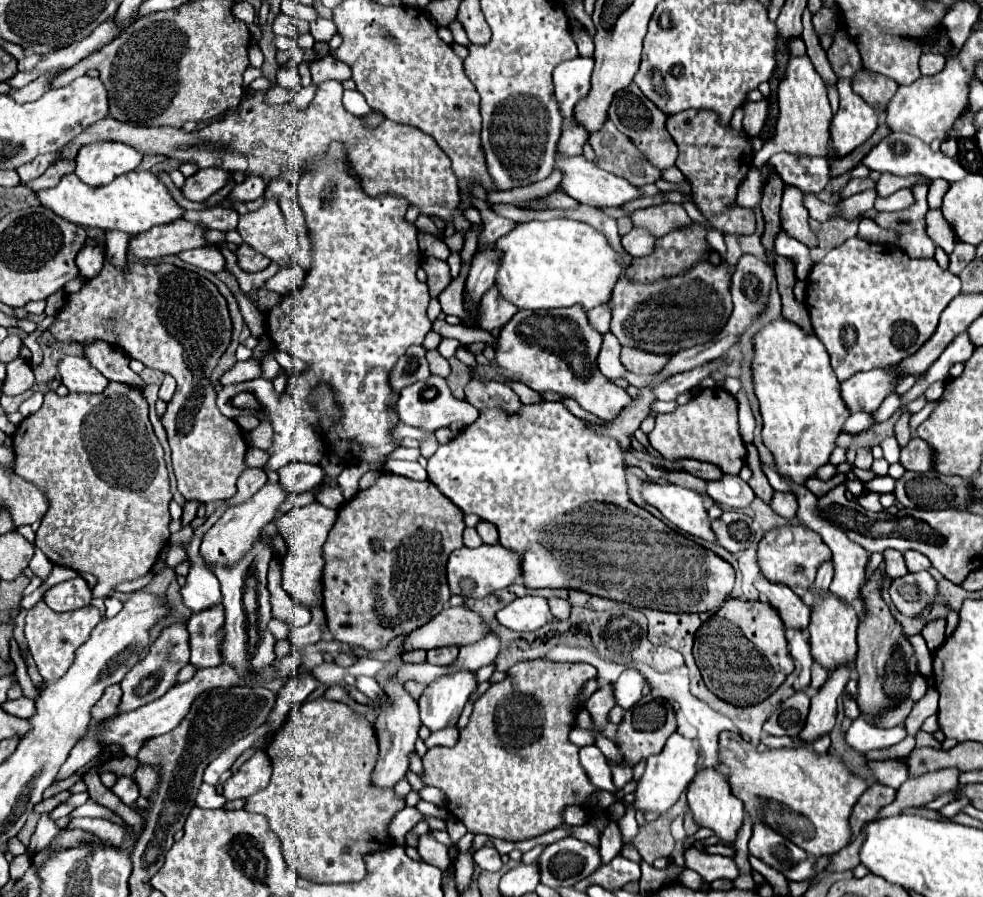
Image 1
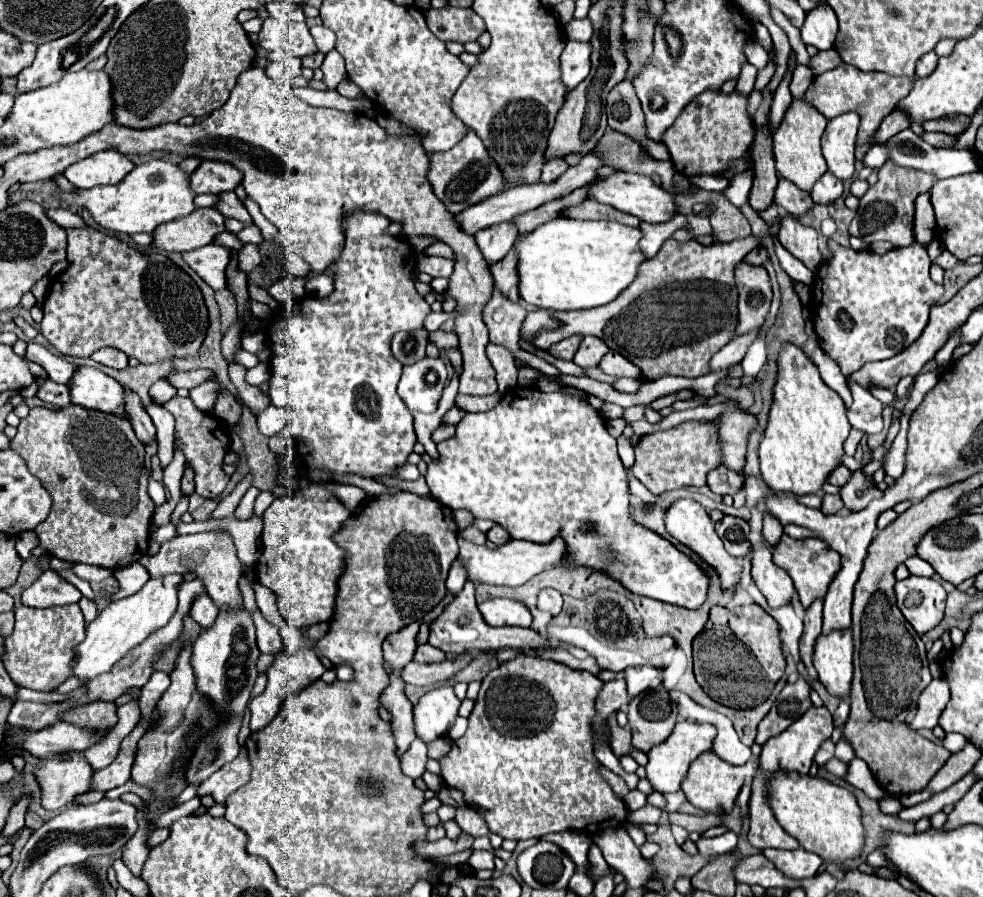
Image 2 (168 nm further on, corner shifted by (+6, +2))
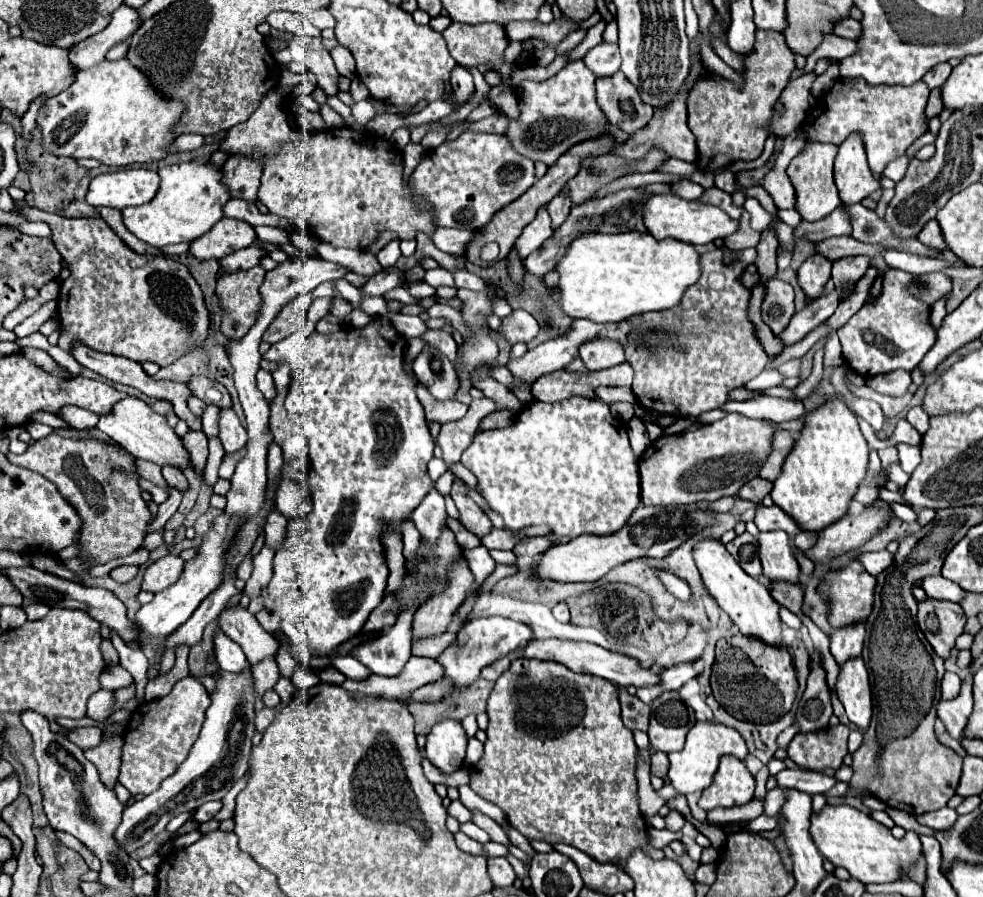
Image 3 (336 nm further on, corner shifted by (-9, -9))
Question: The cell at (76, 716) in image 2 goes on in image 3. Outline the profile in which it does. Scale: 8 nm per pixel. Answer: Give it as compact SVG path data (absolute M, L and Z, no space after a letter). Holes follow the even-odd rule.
M122 735L102 739L102 743L96 749L84 751L86 759L94 763L94 767L100 773L100 781L108 787L114 789L118 781L118 767L120 767L120 751L122 751Z

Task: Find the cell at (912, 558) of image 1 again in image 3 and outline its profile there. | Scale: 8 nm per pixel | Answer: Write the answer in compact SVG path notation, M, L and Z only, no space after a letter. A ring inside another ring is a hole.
M936 575L936 577L926 577L922 579L922 589L926 591L928 597L932 599L940 599L940 601L952 601L952 603L960 603L966 595L964 589L960 589L956 583L952 583L950 579Z

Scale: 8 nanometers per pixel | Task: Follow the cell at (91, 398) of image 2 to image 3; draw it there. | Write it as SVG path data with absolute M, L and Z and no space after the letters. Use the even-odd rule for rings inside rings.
M126 397L122 401L118 401L112 409L112 415L102 415L98 421L98 429L102 433L106 433L114 443L118 443L120 447L124 447L132 457L136 459L146 459L152 461L160 467L176 467L180 471L184 469L194 469L192 461L188 459L188 451L182 445L182 439L174 433L174 429L166 423L166 419L158 413L154 413L150 409L150 405L146 405L140 399L134 397Z

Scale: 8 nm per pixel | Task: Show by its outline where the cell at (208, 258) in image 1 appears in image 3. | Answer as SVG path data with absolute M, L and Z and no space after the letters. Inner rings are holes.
M252 243L250 247L246 249L240 249L240 251L234 251L232 255L220 259L220 265L224 267L226 273L232 273L232 271L240 271L240 269L252 269L260 263L262 257L266 257L268 251L262 249L258 243Z

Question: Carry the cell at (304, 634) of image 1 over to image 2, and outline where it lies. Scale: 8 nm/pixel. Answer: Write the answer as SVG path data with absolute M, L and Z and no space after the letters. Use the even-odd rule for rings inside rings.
M253 612L253 620L257 626L257 646L263 654L279 654L283 648L283 640L279 628L269 624L261 612Z

